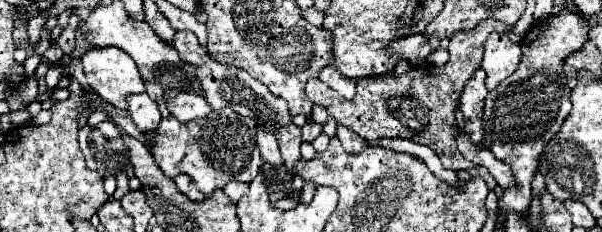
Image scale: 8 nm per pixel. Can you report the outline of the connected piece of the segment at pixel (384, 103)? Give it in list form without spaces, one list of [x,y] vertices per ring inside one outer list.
[[[486,19],[486,21],[478,23],[478,27],[474,27],[474,31],[454,35],[454,39],[450,39],[450,45],[448,45],[450,59],[444,67],[418,65],[402,75],[386,73],[386,75],[358,79],[358,93],[350,101],[342,99],[334,89],[324,85],[320,79],[310,79],[306,85],[308,99],[316,105],[326,107],[328,113],[338,121],[338,125],[346,125],[346,127],[354,129],[360,137],[364,137],[368,141],[382,139],[382,137],[402,137],[402,139],[410,139],[410,141],[422,143],[422,145],[434,147],[434,153],[440,157],[440,161],[446,169],[456,169],[456,171],[466,169],[472,176],[483,178],[489,190],[494,190],[497,182],[489,171],[464,159],[462,153],[458,149],[454,149],[456,147],[454,107],[458,105],[458,97],[460,97],[464,83],[480,67],[486,37],[492,31],[498,31],[498,27],[500,27],[498,21]]]

